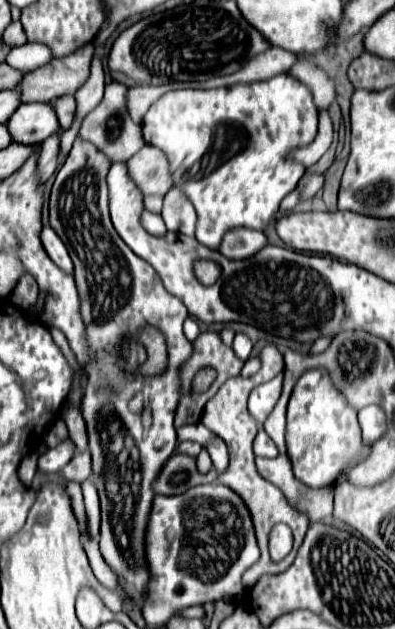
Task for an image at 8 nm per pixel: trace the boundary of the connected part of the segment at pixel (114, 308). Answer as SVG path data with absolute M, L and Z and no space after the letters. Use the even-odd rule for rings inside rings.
M76 138L52 186L50 226L62 238L74 262L74 278L82 302L80 310L86 334L98 354L96 366L86 366L88 388L82 400L82 416L88 426L94 484L102 506L100 552L106 564L132 586L136 598L146 602L150 582L146 532L154 498L152 484L176 446L176 430L172 422L182 390L180 370L192 356L194 348L182 332L182 324L188 318L186 306L164 290L156 270L122 242L110 222L106 186L110 166L112 162L108 162L106 154L100 154L100 150L90 142ZM146 324L158 326L166 334L168 342L168 370L154 378L130 376L144 358L144 348L140 344L128 342L124 348L118 348L122 338L134 334ZM136 394L144 396L144 404L140 412L130 412L128 402Z

